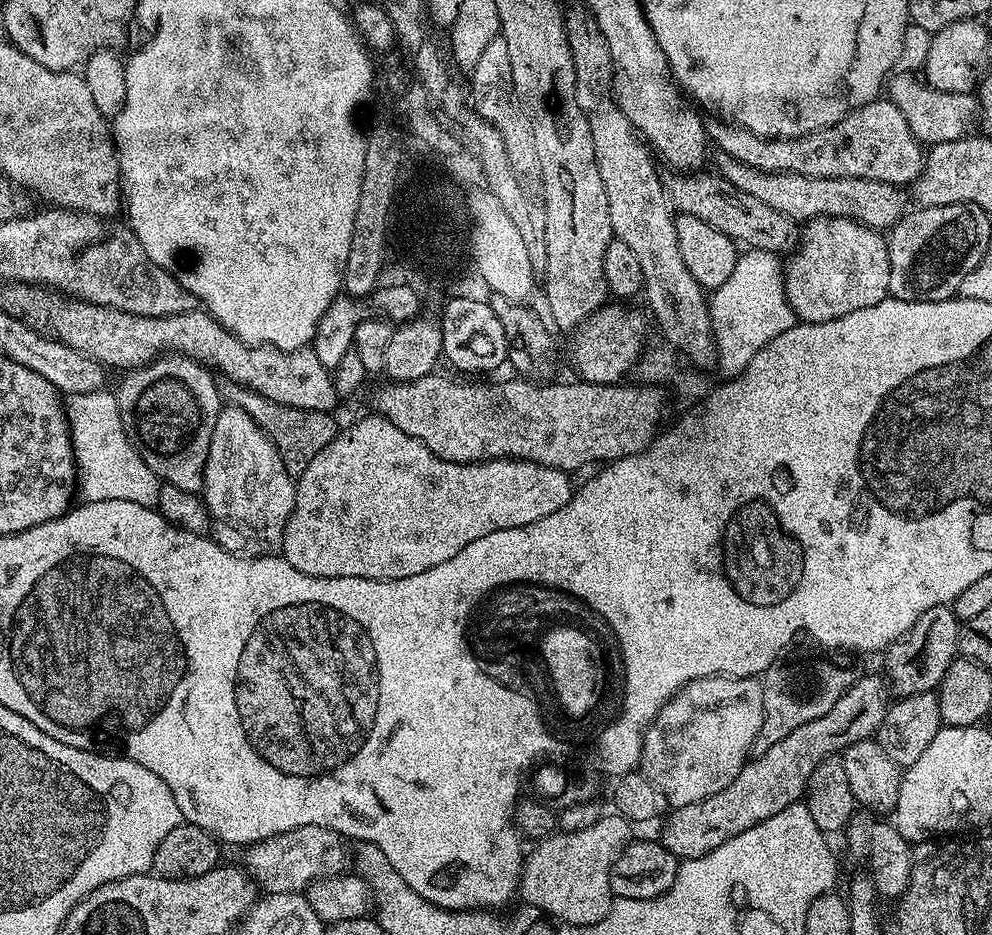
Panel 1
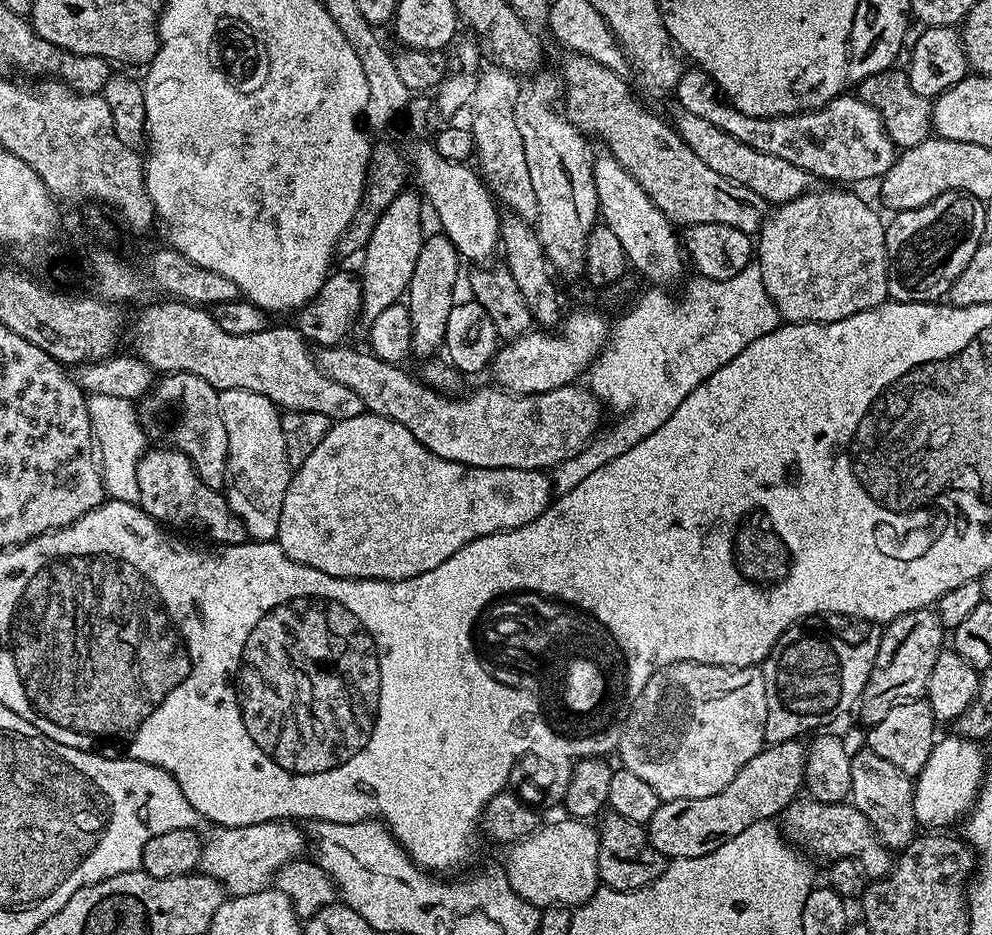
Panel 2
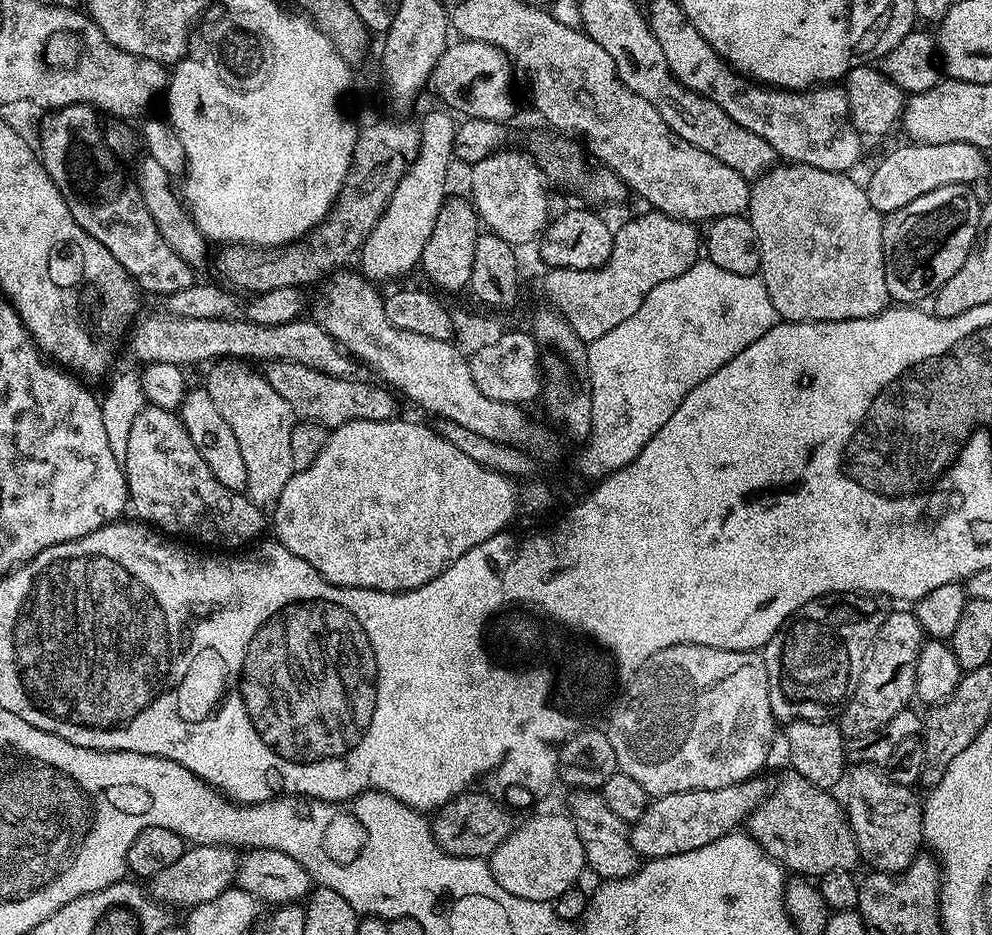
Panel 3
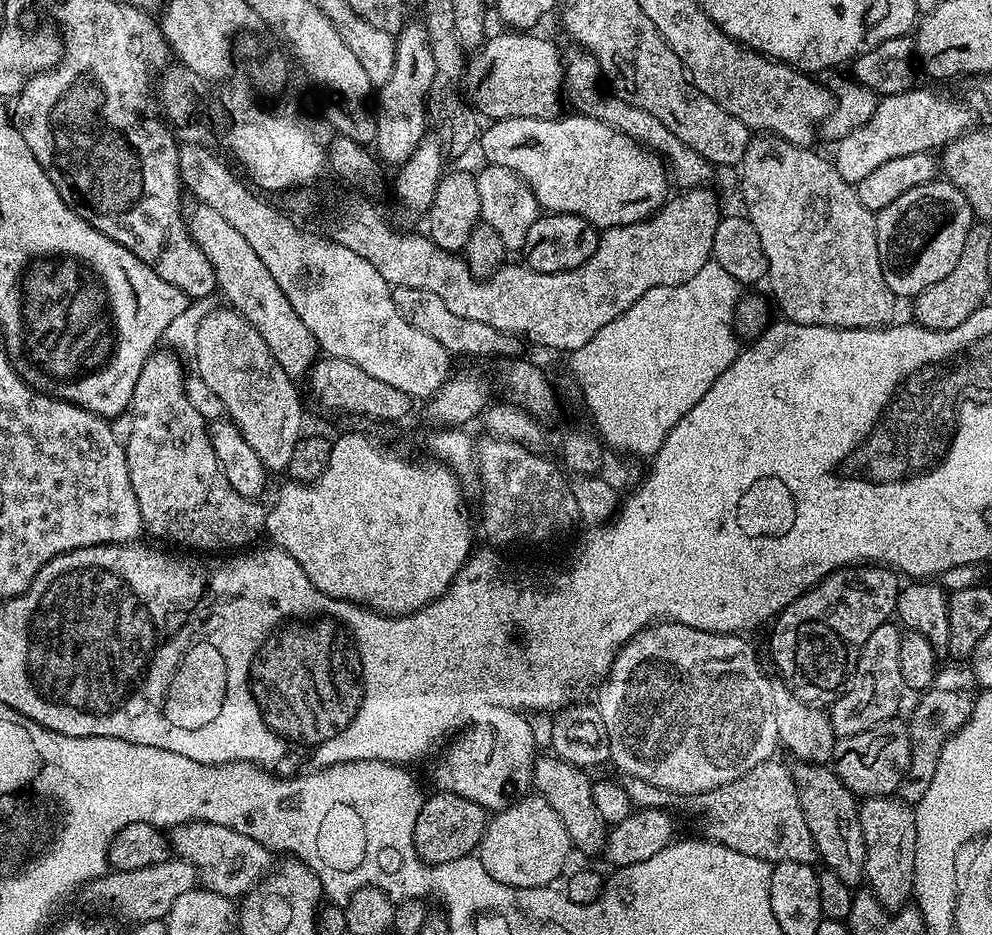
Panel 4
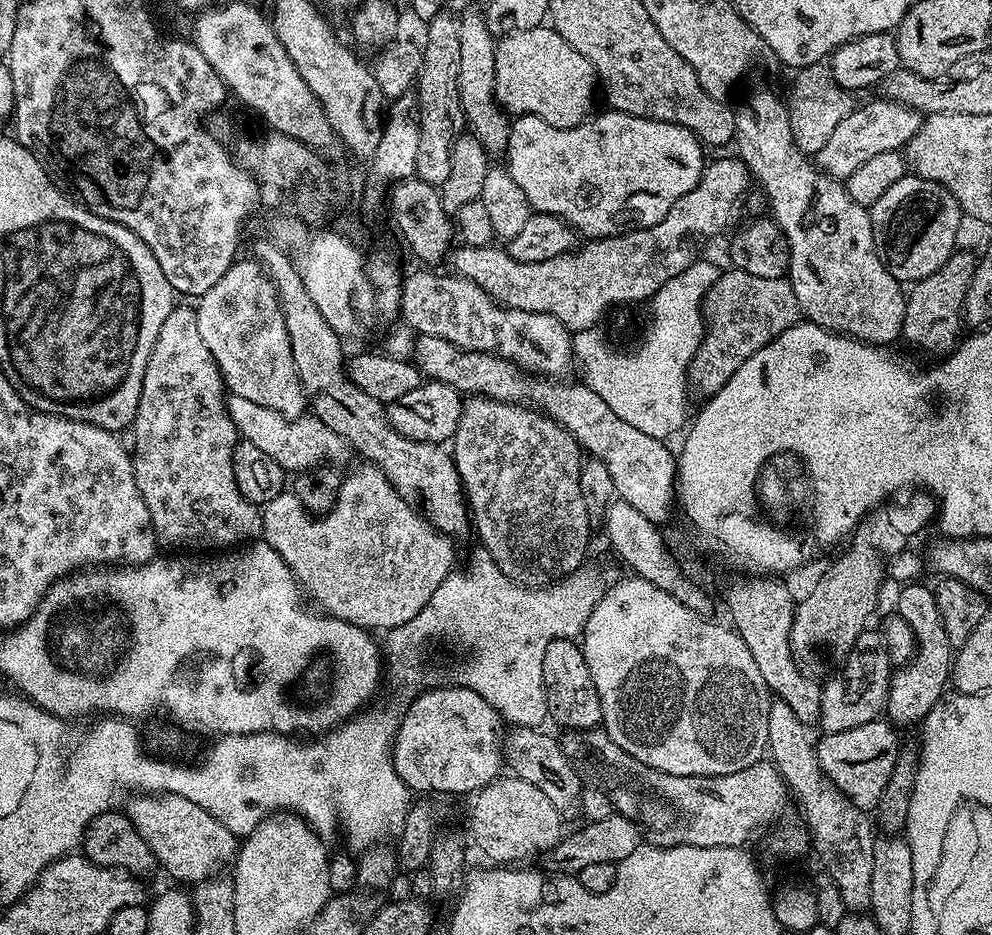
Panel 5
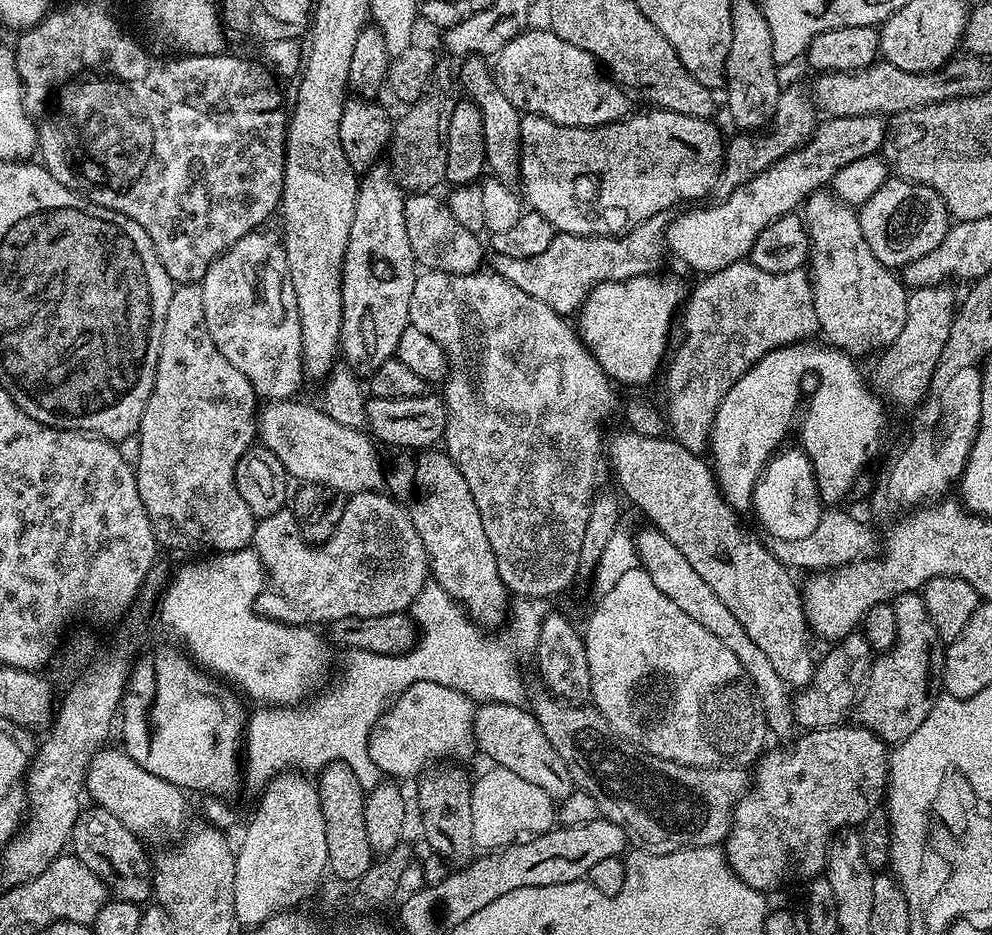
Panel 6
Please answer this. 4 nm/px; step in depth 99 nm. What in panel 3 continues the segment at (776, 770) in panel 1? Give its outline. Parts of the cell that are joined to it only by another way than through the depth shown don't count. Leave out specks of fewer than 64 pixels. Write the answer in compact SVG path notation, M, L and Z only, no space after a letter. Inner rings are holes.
M757 774L741 784L718 790L690 790L653 799L642 818L630 826L636 855L645 861L666 858L686 850L698 850L698 846L710 846L710 842L718 842L718 838L737 831L768 796L770 784L762 777Z

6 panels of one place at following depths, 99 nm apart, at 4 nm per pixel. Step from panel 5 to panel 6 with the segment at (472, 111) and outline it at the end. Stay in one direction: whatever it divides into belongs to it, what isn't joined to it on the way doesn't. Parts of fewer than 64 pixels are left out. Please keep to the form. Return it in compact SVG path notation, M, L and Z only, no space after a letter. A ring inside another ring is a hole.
M469 56L461 64L464 64L460 68L460 84L464 87L463 95L476 104L482 114L484 163L487 171L502 183L515 185L520 179L520 117L522 113L520 109L514 107L510 98L506 98L506 94L502 94L502 90L496 82L493 65L485 57Z

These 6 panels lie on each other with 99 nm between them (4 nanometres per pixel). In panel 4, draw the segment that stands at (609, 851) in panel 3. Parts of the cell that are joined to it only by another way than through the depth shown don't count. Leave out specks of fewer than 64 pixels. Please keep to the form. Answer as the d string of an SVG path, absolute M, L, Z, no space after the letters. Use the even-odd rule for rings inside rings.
M547 754L535 761L531 768L531 783L535 791L550 806L554 806L554 814L562 818L562 826L566 826L566 834L571 847L576 848L586 855L592 856L603 849L606 839L606 825L604 820L594 810L594 798L592 797L593 781L588 780L589 773L583 768L575 768L573 764L566 763L555 754Z

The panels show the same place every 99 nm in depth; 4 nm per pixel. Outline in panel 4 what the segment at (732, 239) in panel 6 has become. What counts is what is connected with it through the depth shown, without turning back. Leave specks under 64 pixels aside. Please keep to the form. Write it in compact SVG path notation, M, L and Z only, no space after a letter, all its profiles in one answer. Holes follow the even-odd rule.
M913 86L906 92L883 97L874 114L870 114L870 122L866 122L866 126L858 126L858 130L846 134L835 145L834 163L838 174L854 186L862 182L866 174L878 170L882 162L890 162L890 158L902 158L906 154L943 149L945 144L963 136L972 127L972 112L962 101Z

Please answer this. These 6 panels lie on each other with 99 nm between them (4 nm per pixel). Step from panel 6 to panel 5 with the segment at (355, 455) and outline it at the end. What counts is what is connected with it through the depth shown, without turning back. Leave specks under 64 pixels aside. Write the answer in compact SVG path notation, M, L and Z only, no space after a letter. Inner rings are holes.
M230 394L225 399L225 404L241 439L269 455L286 472L298 474L323 464L340 468L352 455L352 449L345 439L335 434L334 430L330 430L314 414L288 417L283 412L259 406L256 402L251 402L250 399L234 394Z

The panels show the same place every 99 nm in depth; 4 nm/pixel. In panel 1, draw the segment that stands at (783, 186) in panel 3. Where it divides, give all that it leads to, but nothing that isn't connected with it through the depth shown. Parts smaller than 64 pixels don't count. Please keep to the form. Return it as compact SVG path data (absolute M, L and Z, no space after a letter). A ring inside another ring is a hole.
M820 216L816 220L807 221L803 228L804 233L799 233L798 243L784 264L784 297L801 321L821 324L827 320L837 320L846 314L854 314L854 310L866 310L866 306L878 306L878 302L889 299L888 242L877 229L867 228L857 220L837 216Z

